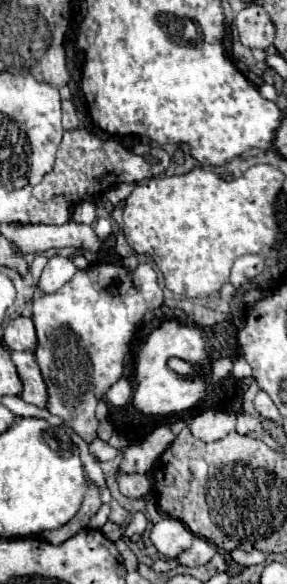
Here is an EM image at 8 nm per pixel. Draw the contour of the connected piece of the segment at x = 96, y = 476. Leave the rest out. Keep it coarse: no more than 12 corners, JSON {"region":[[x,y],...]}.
{"region":[[64,427],[80,449],[80,459],[90,479],[106,489],[106,479],[98,463],[92,461],[88,445]]}

